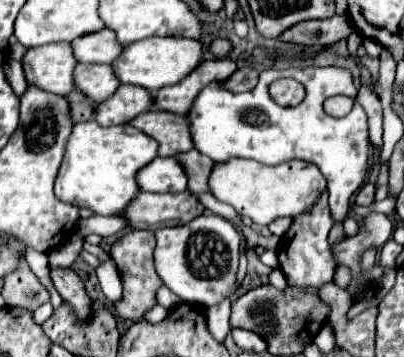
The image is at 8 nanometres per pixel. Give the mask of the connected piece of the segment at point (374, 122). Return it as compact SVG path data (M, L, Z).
M362 70L362 84L360 84L360 92L356 98L366 116L368 116L368 132L370 132L370 142L378 148L382 148L382 106L378 96L370 90L370 74L368 70Z

